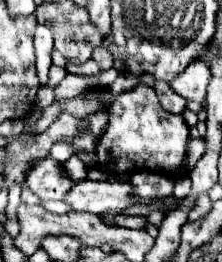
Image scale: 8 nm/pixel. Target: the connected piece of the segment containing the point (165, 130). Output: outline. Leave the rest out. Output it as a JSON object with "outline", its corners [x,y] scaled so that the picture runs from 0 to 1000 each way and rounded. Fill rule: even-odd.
{"outline":[[[622,321],[586,351],[523,366],[514,397],[486,412],[486,481],[432,550],[432,618],[450,649],[486,664],[568,664],[586,649],[766,649],[775,679],[820,679],[847,664],[838,565],[847,565],[847,473],[811,435],[748,427],[694,336]]]}

